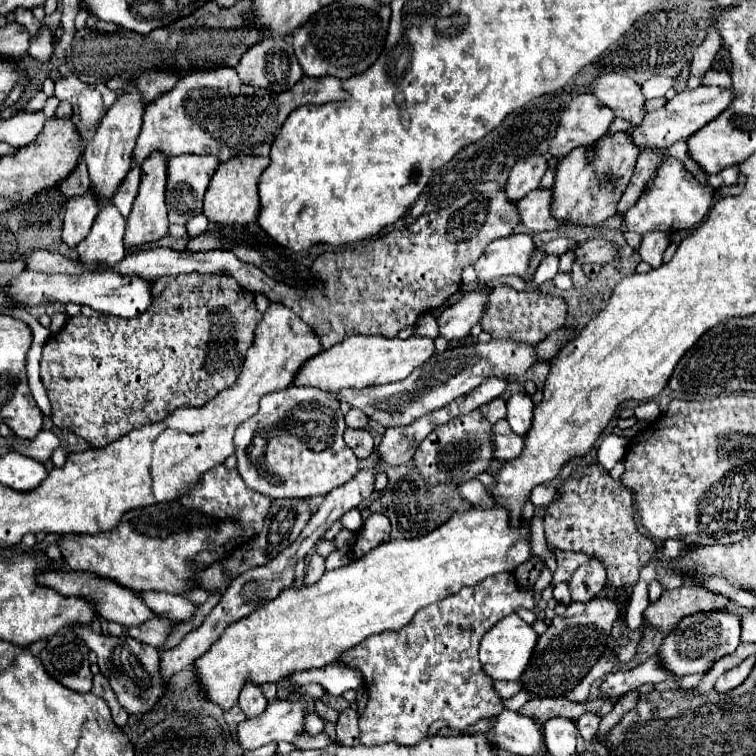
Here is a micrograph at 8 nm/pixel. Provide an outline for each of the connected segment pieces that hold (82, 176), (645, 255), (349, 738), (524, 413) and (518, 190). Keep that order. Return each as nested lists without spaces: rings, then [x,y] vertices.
[[[79,160],[77,168],[59,184],[61,192],[71,198],[71,196],[79,196],[79,194],[85,194],[91,186],[91,180],[89,180],[89,172],[87,172],[87,166],[83,160]]]
[[[645,232],[641,236],[641,244],[637,248],[637,254],[641,256],[643,262],[651,264],[651,268],[659,268],[667,246],[669,246],[669,240],[667,240],[665,232]]]
[[[345,708],[337,720],[337,742],[343,746],[359,746],[359,728],[357,728],[357,712],[353,708]]]
[[[513,394],[507,400],[507,422],[519,436],[525,436],[529,432],[533,422],[533,402],[527,394]]]
[[[533,154],[519,160],[509,172],[509,178],[505,184],[507,196],[511,196],[511,200],[515,202],[521,200],[523,196],[527,196],[527,192],[539,188],[545,172],[547,172],[547,158],[541,154]]]

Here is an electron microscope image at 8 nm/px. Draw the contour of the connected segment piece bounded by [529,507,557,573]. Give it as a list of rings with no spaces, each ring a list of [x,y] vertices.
[[[536,507],[534,511],[534,516],[530,522],[531,530],[531,553],[542,558],[546,566],[550,569],[552,573],[557,569],[557,562],[555,555],[548,550],[547,543],[545,540],[545,530],[544,530],[544,516],[546,507]]]

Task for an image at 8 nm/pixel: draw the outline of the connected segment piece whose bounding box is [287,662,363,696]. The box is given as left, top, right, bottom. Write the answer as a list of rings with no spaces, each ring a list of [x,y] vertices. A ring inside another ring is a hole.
[[[337,662],[327,664],[323,668],[309,668],[309,670],[297,670],[287,676],[291,684],[305,686],[305,684],[321,684],[329,694],[341,696],[345,690],[361,690],[363,688],[363,678],[355,670],[347,670],[339,666]]]

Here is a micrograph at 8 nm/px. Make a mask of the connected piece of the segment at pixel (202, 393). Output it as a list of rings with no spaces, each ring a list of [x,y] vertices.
[[[191,272],[191,274],[179,274],[179,276],[161,276],[159,280],[153,282],[151,292],[153,292],[153,304],[143,314],[139,314],[135,318],[107,316],[107,314],[93,312],[91,308],[83,308],[83,312],[79,316],[69,318],[65,328],[51,336],[55,340],[49,340],[45,344],[45,348],[43,348],[41,380],[43,380],[45,388],[47,388],[47,396],[49,396],[51,406],[53,406],[53,424],[57,428],[67,428],[69,432],[85,438],[95,448],[103,448],[103,446],[123,438],[131,430],[137,430],[137,428],[141,428],[145,424],[155,424],[159,420],[165,420],[177,408],[183,408],[183,406],[203,406],[215,394],[219,394],[223,388],[233,386],[237,376],[239,376],[239,372],[241,372],[247,348],[251,346],[251,336],[255,332],[255,324],[259,322],[259,316],[261,316],[261,312],[255,306],[255,296],[251,292],[247,292],[241,284],[237,284],[235,278],[231,278],[229,274],[223,274],[223,272],[215,272],[215,274]]]

